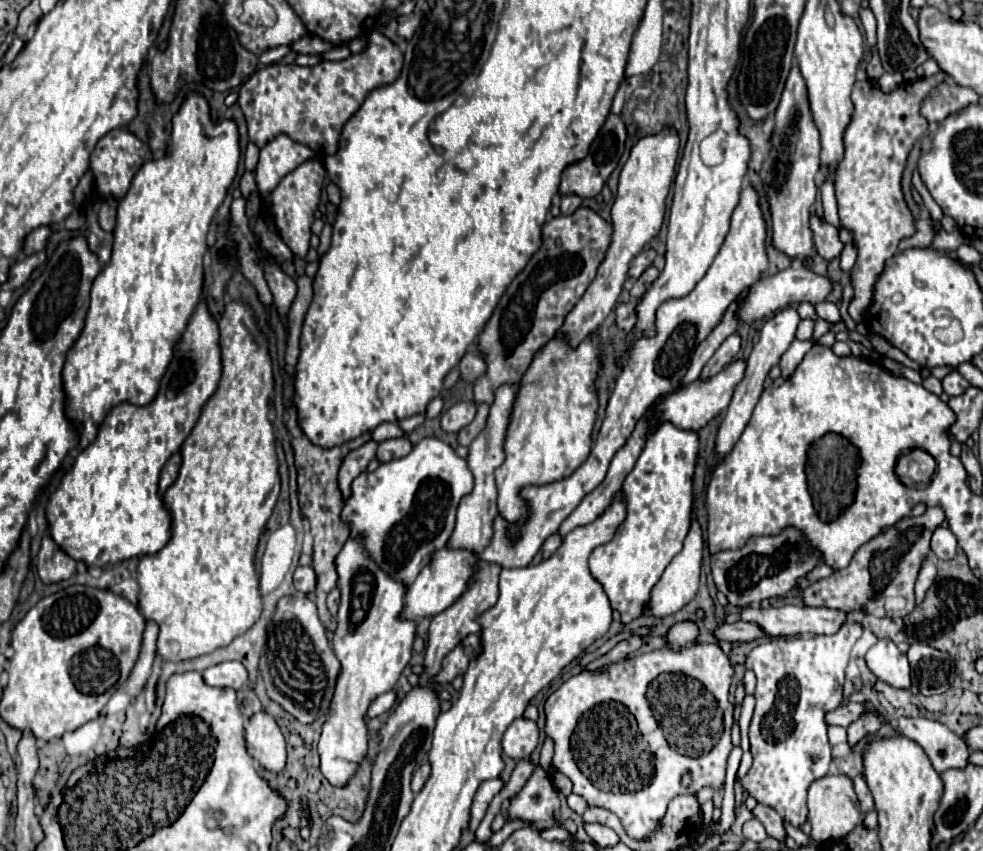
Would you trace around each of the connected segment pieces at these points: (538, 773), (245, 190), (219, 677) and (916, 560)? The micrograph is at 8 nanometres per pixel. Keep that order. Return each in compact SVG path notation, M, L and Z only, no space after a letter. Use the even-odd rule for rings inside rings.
M537 766L531 774L531 778L525 782L525 786L509 800L509 808L507 808L507 818L509 820L523 820L523 822L529 822L535 830L545 830L545 828L557 828L557 826L563 826L561 818L559 818L559 812L561 812L561 802L559 802L559 794L551 782L551 776L541 768Z
M245 171L241 176L239 189L242 193L242 197L247 199L254 191L256 191L256 182L254 173L250 171Z
M221 662L203 672L203 680L209 686L221 686L221 688L233 688L241 690L247 684L247 670L241 662Z
M927 508L921 516L905 516L895 526L881 532L867 544L863 544L851 564L837 570L833 576L813 582L803 592L807 606L825 606L835 610L863 610L873 616L903 616L915 608L915 580L923 558L929 554L929 540L933 532L943 524L943 508Z

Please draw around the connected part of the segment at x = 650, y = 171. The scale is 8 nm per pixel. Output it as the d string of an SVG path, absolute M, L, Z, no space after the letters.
M667 128L657 136L641 138L621 170L619 176L619 192L615 196L611 218L613 218L613 240L607 250L603 264L599 266L597 278L591 282L583 298L575 304L575 308L567 314L565 324L559 328L561 334L569 340L571 346L577 346L587 334L597 330L597 326L609 316L615 308L617 298L621 294L623 282L627 280L627 272L631 268L633 258L643 250L643 246L659 234L659 228L665 218L665 200L669 188L675 180L675 166L679 158L679 136L675 130Z

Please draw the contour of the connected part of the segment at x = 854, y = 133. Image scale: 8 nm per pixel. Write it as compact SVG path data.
M939 72L931 78L919 78L915 82L905 82L897 90L885 94L871 80L855 82L853 86L853 116L843 134L845 154L835 170L835 196L839 204L841 226L851 232L853 242L859 250L857 264L851 270L853 298L849 302L849 316L861 322L871 296L873 284L881 274L885 260L897 252L901 238L915 232L913 216L903 202L901 192L901 172L913 142L927 130L927 120L919 114L923 98L933 92L933 88L945 80L947 74Z

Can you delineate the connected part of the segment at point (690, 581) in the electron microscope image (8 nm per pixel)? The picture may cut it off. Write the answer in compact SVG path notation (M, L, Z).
M693 516L691 530L689 530L689 534L685 538L683 550L671 560L671 564L665 568L661 580L657 582L657 586L651 592L651 602L647 606L649 614L659 616L659 618L675 614L675 612L679 612L683 606L687 606L695 598L695 594L699 590L699 576L701 576L701 550L703 550L701 528L699 528L699 524L695 522L695 516Z

